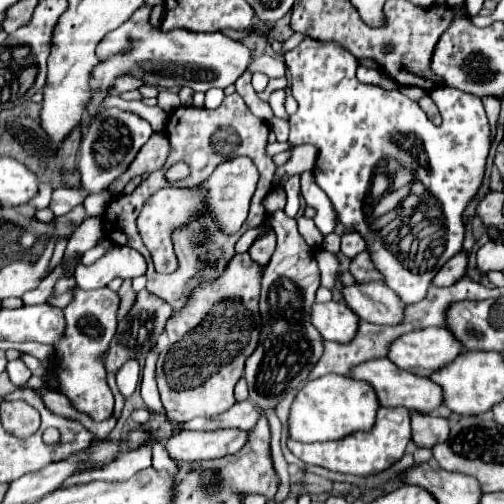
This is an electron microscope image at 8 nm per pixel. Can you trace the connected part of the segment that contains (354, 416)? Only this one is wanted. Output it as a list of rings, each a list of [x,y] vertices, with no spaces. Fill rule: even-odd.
[[[328,374],[306,382],[304,388],[296,392],[288,416],[288,434],[298,442],[338,440],[356,430],[370,430],[378,408],[378,400],[374,398],[374,390],[370,390],[370,386],[362,386],[362,382],[354,382],[350,376]]]

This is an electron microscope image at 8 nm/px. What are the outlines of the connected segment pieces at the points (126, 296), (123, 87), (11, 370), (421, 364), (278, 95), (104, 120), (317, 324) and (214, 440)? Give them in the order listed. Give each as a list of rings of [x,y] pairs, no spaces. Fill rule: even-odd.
[[[126,280],[124,284],[122,284],[122,288],[118,290],[118,296],[120,296],[120,308],[118,308],[118,320],[122,320],[126,314],[128,314],[128,310],[130,310],[130,306],[134,304],[134,298],[136,298],[136,294],[132,292],[132,280]]]
[[[126,74],[126,76],[120,76],[120,78],[116,78],[116,80],[114,80],[114,92],[116,92],[116,94],[122,94],[122,92],[126,92],[126,90],[140,88],[142,84],[144,84],[142,80],[134,78],[132,74]]]
[[[12,360],[8,362],[6,366],[8,374],[10,374],[10,380],[16,384],[16,386],[24,386],[28,382],[28,378],[32,376],[32,372],[28,370],[28,366],[22,362],[22,360]]]
[[[434,326],[412,330],[396,338],[388,348],[388,358],[402,370],[416,376],[430,376],[462,352],[462,346],[458,346],[458,340],[452,338],[446,328]]]
[[[284,90],[272,92],[270,98],[268,98],[268,104],[270,104],[274,116],[278,116],[278,118],[288,118],[288,114],[286,114],[286,110],[284,110],[284,98],[286,98],[286,96],[284,96]]]
[[[106,108],[104,112],[100,112],[90,122],[84,140],[80,142],[78,170],[82,174],[82,186],[88,188],[90,194],[108,190],[110,182],[128,168],[128,164],[134,160],[134,156],[148,142],[150,136],[152,126],[134,112],[126,112],[120,108]]]
[[[344,302],[312,304],[312,326],[320,332],[324,340],[348,342],[354,332],[358,332],[358,316]]]
[[[218,430],[218,432],[178,432],[164,444],[164,448],[172,460],[200,462],[234,454],[244,444],[246,432]]]

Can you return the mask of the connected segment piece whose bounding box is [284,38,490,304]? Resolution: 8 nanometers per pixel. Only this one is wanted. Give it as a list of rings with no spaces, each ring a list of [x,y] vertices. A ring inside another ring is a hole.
[[[304,38],[296,48],[284,54],[284,62],[292,80],[292,96],[298,102],[296,114],[290,116],[288,142],[318,146],[320,154],[314,178],[330,198],[338,222],[362,234],[374,268],[404,304],[422,300],[436,272],[462,250],[466,232],[462,214],[484,180],[490,150],[490,124],[482,100],[450,86],[432,90],[430,96],[438,104],[442,116],[442,124],[434,126],[424,110],[398,90],[388,92],[358,82],[358,60],[338,42]],[[382,158],[406,158],[406,166],[412,166],[416,178],[440,204],[440,218],[424,218],[418,222],[418,230],[414,230],[414,258],[394,258],[394,242],[386,238],[388,230],[380,234],[366,224],[364,198],[370,192],[374,170],[380,166]]]

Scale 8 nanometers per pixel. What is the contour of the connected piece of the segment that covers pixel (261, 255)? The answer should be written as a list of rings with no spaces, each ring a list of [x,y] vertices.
[[[270,230],[266,236],[262,236],[260,240],[256,240],[254,244],[252,244],[252,248],[250,248],[250,258],[260,266],[260,268],[264,268],[268,262],[270,262],[270,256],[272,256],[272,252],[274,252],[274,248],[276,248],[276,234]]]

